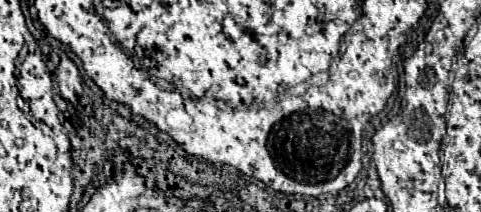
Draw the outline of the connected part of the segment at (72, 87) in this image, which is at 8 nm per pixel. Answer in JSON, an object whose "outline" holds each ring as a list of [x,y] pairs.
{"outline":[[[61,58],[61,64],[57,68],[57,84],[59,92],[65,100],[75,102],[79,100],[83,88],[81,88],[81,74],[71,58]]]}

